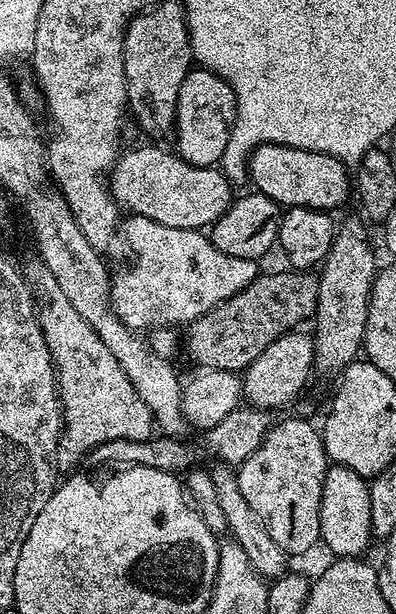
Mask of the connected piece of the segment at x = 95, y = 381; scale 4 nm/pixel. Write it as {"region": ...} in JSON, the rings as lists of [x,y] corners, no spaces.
{"region":[[[101,339],[77,341],[59,361],[63,365],[55,369],[55,374],[62,405],[62,430],[54,464],[60,472],[72,472],[79,461],[77,456],[109,441],[148,441],[154,434],[153,413]]]}

